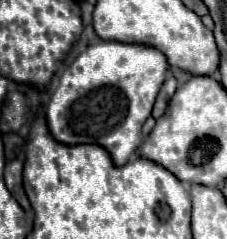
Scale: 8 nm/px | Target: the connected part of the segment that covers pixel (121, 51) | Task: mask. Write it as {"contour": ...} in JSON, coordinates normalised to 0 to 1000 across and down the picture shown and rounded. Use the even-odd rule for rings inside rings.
{"contour":[[[533,176],[392,184],[269,293],[225,385],[198,444],[216,561],[286,611],[427,603],[480,636],[507,695],[559,686],[568,653],[630,594],[621,527],[665,485],[727,301],[736,243],[665,192]]]}

